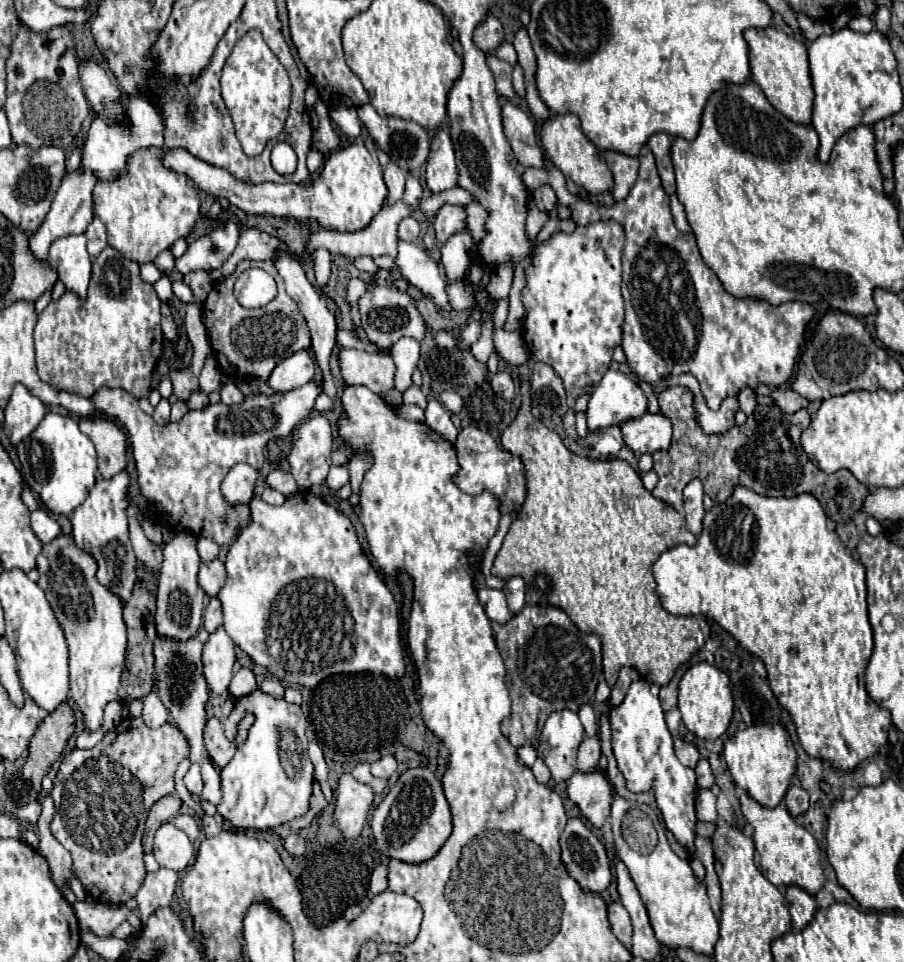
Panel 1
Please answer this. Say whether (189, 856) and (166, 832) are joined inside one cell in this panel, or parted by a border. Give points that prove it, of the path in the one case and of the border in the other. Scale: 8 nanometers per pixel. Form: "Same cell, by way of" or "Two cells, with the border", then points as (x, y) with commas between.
Same cell, by way of (173, 845)

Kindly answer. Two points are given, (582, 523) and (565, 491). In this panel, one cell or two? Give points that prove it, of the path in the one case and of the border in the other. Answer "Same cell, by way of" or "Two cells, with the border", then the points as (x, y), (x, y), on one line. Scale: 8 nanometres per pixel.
Same cell, by way of (573, 507)

